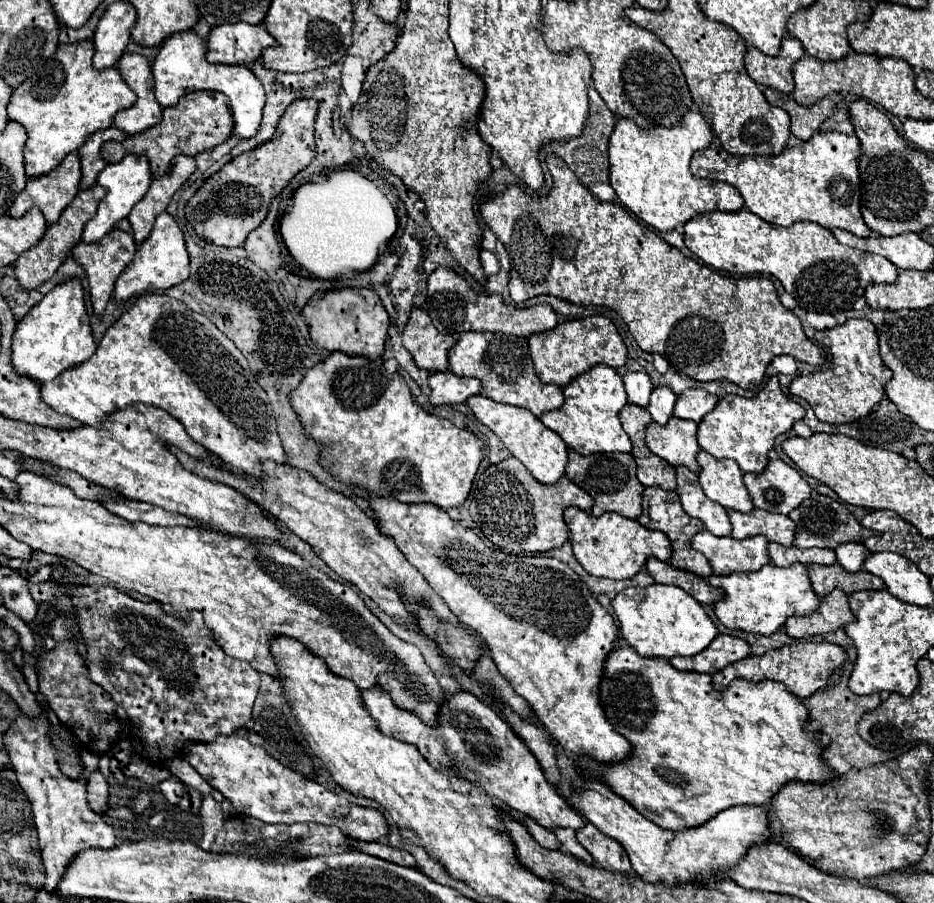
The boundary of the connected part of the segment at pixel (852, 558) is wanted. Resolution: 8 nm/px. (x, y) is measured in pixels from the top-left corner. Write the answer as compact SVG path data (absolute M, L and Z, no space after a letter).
M846 543L846 545L838 545L834 549L836 553L836 563L842 565L846 571L854 573L854 571L860 571L866 557L870 555L870 551L862 545L862 543Z

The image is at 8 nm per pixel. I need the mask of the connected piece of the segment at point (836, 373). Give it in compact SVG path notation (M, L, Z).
M848 319L832 329L816 331L814 339L828 347L832 353L832 369L816 371L810 375L800 375L792 381L790 393L802 397L816 413L820 421L826 423L850 423L866 417L874 405L885 396L884 383L892 379L892 371L884 365L878 351L878 337L868 319Z

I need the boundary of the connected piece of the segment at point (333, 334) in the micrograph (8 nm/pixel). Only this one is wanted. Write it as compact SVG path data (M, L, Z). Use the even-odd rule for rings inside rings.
M336 289L328 293L316 293L302 311L310 335L320 349L342 351L346 355L362 355L376 359L384 353L384 341L388 335L388 313L380 297L370 289Z

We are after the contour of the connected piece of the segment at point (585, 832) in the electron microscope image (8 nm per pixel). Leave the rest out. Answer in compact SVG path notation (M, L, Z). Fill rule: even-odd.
M586 823L584 829L576 833L580 845L594 857L596 865L606 871L618 871L618 873L630 873L630 859L624 851L624 847L614 841L612 837L606 837L600 833L594 825Z

